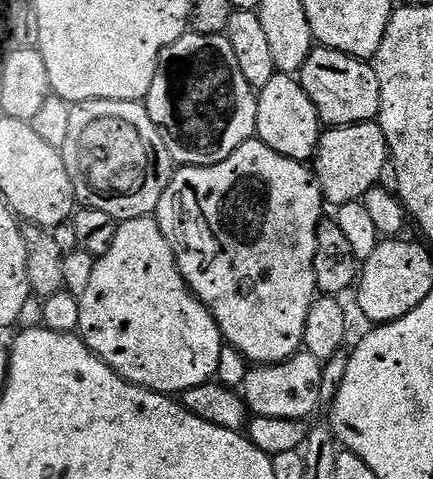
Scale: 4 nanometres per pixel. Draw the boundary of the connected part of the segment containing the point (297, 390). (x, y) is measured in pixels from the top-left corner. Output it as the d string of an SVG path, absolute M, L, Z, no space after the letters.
M299 351L275 365L254 365L247 371L240 394L254 417L306 421L320 409L323 362Z

